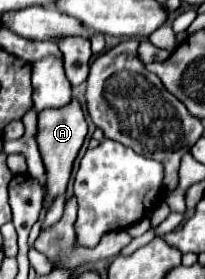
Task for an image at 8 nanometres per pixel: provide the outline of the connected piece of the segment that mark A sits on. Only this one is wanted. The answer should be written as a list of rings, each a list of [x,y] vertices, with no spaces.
[[[72,98],[70,104],[66,104],[64,108],[50,108],[50,110],[42,110],[38,112],[38,146],[44,158],[44,166],[46,166],[46,190],[50,194],[48,204],[66,190],[68,180],[70,180],[70,172],[72,172],[72,164],[74,158],[78,156],[80,146],[84,144],[84,138],[88,134],[88,122],[84,118],[84,110],[78,98]]]

